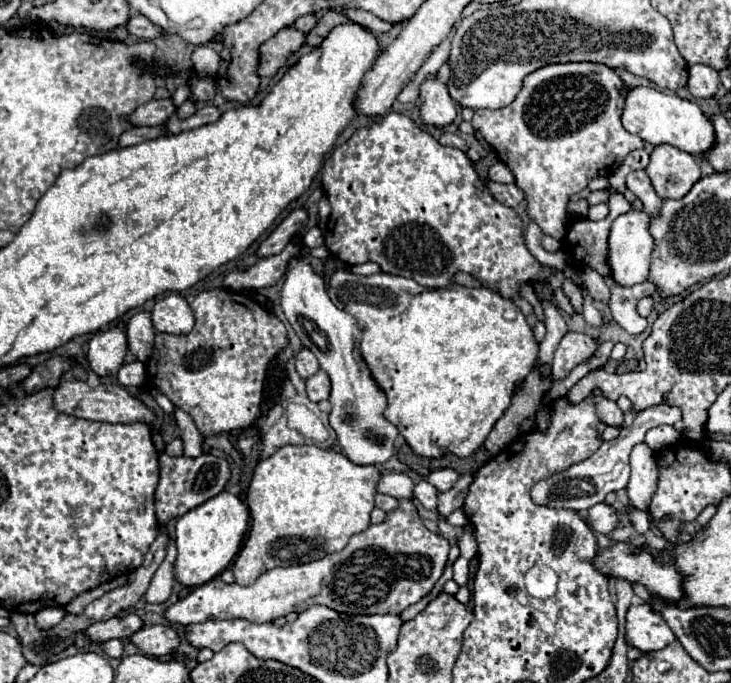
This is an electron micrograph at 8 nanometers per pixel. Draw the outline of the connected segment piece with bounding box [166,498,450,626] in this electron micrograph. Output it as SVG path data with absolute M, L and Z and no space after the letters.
M402 498L398 500L398 508L388 512L382 524L372 524L364 532L354 534L344 550L308 564L272 568L252 586L224 584L220 578L214 578L170 606L166 618L182 626L210 618L242 618L264 624L290 612L304 612L314 604L324 604L346 614L400 614L432 590L446 568L448 552L450 542L422 524L412 498Z

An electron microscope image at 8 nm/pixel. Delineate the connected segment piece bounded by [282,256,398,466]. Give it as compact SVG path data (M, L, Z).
M294 256L294 260L290 260L288 264L282 286L282 310L302 344L310 352L314 352L320 368L332 380L330 426L338 434L338 444L342 446L342 452L360 466L388 462L394 452L398 430L382 416L386 408L386 396L372 380L370 370L366 368L358 350L360 330L356 326L356 320L346 310L334 306L326 292L322 276L318 276L312 264L302 256Z

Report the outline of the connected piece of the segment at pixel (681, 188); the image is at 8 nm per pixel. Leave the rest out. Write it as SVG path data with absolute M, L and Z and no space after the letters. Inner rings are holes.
M668 144L654 148L646 172L662 200L678 200L686 196L686 192L690 192L690 188L702 178L696 158Z

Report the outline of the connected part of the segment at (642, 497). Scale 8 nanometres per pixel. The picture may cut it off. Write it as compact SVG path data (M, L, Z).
M644 444L642 452L632 452L630 468L632 468L632 474L630 474L630 482L626 486L628 498L630 498L632 506L636 506L638 510L646 510L650 504L650 498L656 490L656 480L658 480L654 450L650 450Z

